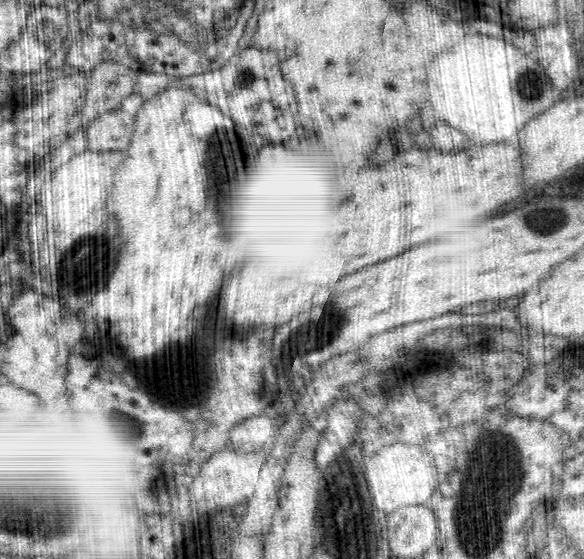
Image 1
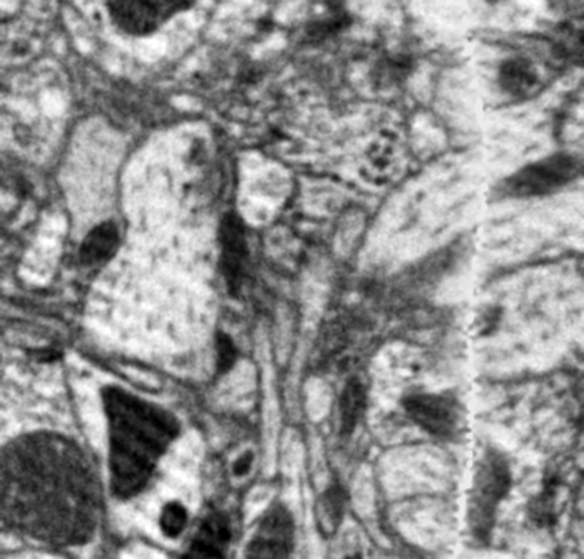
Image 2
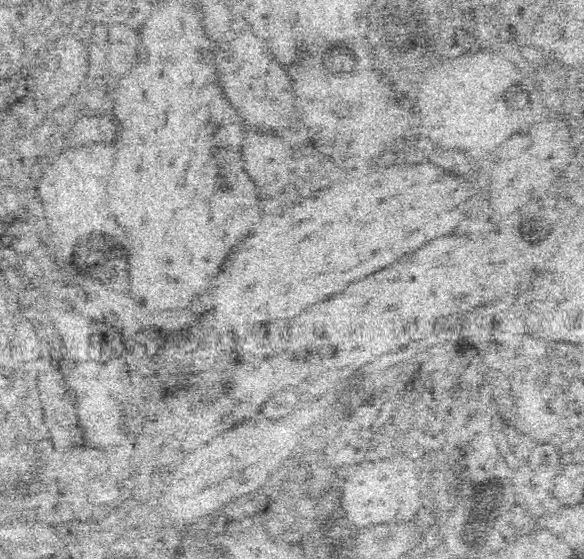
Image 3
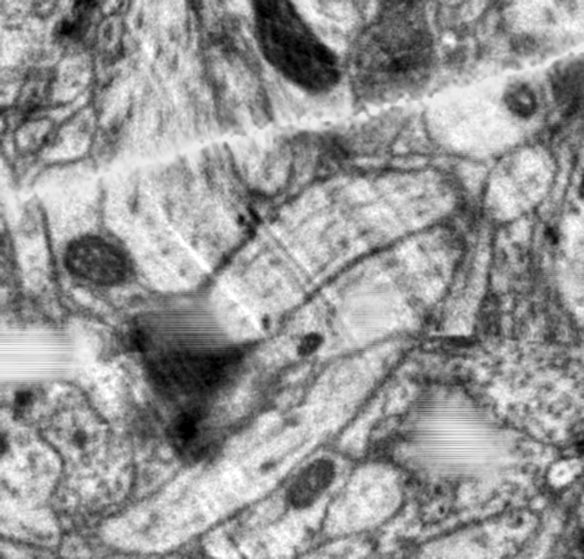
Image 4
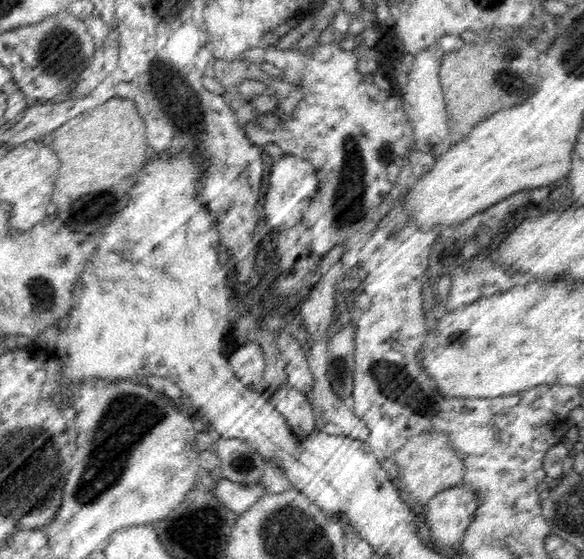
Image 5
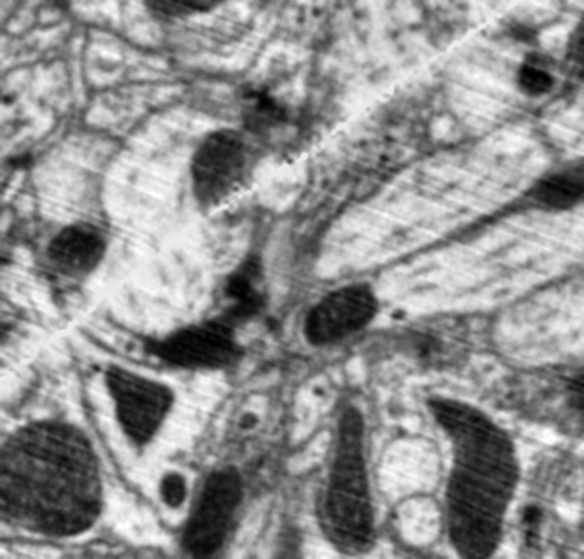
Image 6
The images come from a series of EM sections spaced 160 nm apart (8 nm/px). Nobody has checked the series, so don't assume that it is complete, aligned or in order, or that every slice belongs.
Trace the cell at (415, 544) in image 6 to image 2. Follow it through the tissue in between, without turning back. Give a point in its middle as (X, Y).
(420, 523)

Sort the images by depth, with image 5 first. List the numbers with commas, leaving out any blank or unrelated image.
5, 2, 6, 1, 3, 4

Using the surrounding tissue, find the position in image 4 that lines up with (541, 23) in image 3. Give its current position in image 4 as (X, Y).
(540, 28)

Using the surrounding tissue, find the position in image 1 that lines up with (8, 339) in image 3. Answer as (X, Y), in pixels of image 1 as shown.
(1, 352)

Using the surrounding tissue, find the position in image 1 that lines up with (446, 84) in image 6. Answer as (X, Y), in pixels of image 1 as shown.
(432, 74)

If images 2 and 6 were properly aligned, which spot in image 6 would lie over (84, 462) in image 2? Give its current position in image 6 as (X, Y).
(87, 446)

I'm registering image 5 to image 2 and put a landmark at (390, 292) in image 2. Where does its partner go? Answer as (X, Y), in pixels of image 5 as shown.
(376, 278)

